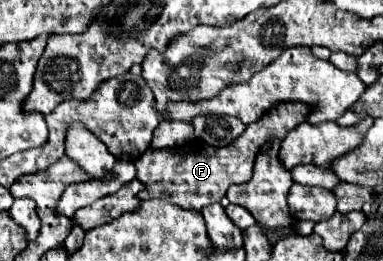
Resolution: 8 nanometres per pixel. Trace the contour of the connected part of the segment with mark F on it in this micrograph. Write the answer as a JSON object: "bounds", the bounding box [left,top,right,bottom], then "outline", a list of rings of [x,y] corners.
{"bounds":[134,103,310,211],"outline":[[[278,103],[268,109],[256,123],[250,123],[238,141],[226,147],[210,147],[206,143],[190,143],[172,149],[148,149],[134,161],[138,179],[146,185],[140,193],[142,199],[160,197],[182,209],[196,209],[202,211],[206,205],[220,201],[226,195],[226,189],[234,183],[250,181],[254,173],[254,161],[260,149],[270,139],[282,139],[290,129],[300,125],[310,115],[310,105],[306,103]]]}

